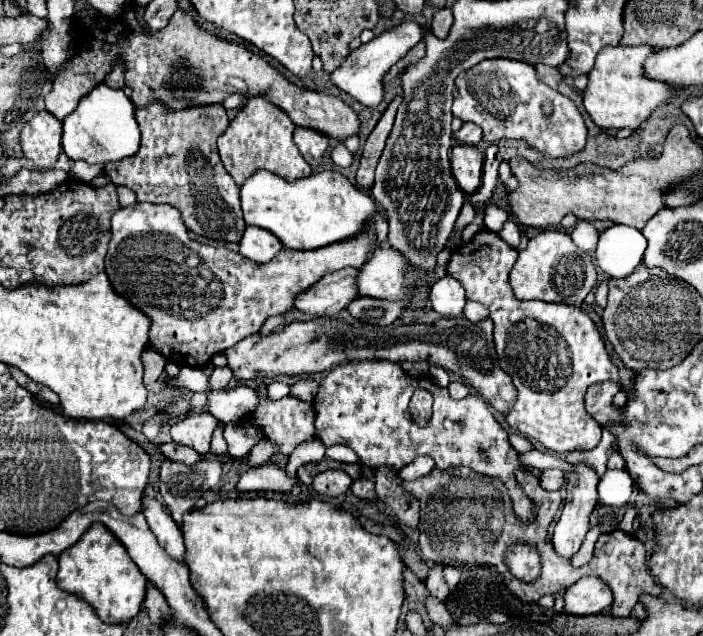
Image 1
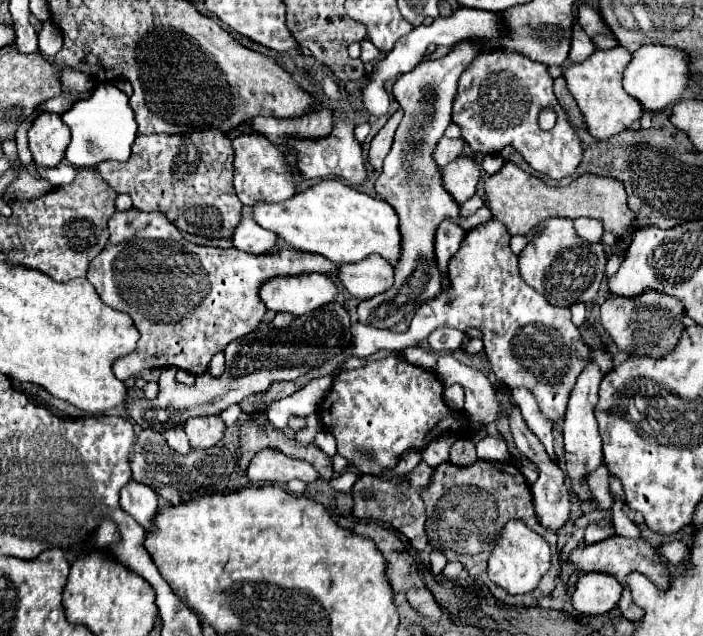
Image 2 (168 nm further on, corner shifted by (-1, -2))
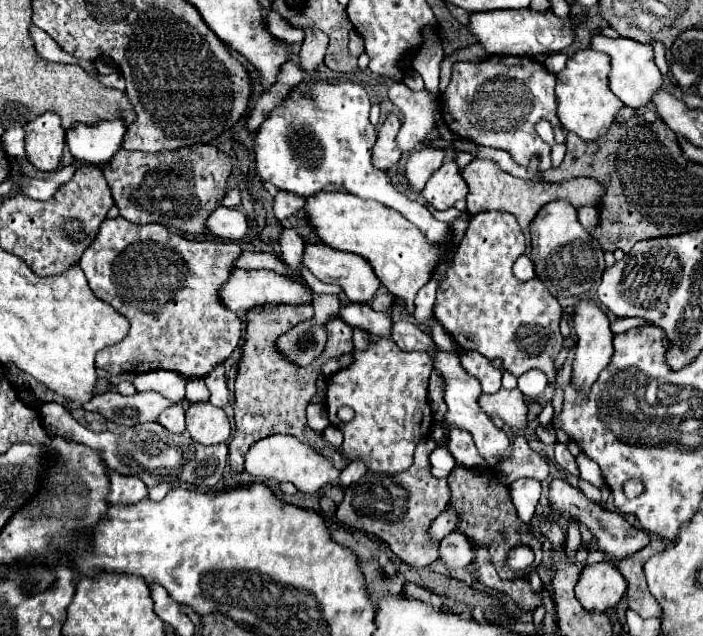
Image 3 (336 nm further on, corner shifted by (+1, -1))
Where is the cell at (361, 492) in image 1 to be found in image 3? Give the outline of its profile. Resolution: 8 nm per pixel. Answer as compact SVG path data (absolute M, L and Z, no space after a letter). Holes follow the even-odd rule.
M429 437L423 439L415 449L413 465L407 471L387 475L387 473L365 473L357 483L353 483L343 501L337 507L337 521L345 527L359 529L365 533L373 533L383 539L391 551L411 567L425 567L439 557L437 545L429 541L427 529L429 523L447 507L451 497L447 479L437 479L431 473L429 455L437 443Z

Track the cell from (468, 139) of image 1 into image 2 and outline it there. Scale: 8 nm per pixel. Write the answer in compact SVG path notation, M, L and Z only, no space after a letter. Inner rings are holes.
M439 138L437 146L435 146L435 162L439 162L439 168L447 166L451 160L455 160L461 150L463 150L465 142L459 138L459 140L451 140L451 138Z

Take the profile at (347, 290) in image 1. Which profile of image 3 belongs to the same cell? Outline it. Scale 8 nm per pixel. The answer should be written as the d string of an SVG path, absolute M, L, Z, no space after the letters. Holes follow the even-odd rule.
M237 269L233 271L233 275L229 277L229 283L225 283L225 287L221 287L221 297L225 299L225 305L237 313L245 313L253 307L275 307L275 305L303 305L303 303L311 303L313 299L313 291L309 289L309 285L275 273L275 271L253 271L253 269Z

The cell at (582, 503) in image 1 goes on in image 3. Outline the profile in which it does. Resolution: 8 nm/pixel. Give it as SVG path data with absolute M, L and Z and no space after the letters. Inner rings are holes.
M581 301L575 307L575 317L573 317L573 327L577 335L577 347L575 347L575 359L573 359L573 387L581 393L589 393L593 383L597 381L599 373L611 363L613 357L613 333L611 333L611 323L607 315L591 301Z

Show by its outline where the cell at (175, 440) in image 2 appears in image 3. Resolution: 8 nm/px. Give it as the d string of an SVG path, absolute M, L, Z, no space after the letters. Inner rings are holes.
M169 407L169 411L163 411L159 417L159 423L173 435L185 433L185 409L183 407Z

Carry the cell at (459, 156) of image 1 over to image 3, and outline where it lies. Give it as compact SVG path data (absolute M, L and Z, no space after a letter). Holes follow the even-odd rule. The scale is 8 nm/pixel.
M447 161L437 169L427 185L423 187L423 197L435 207L435 209L451 209L457 201L467 197L467 183L461 179L461 169L455 161Z

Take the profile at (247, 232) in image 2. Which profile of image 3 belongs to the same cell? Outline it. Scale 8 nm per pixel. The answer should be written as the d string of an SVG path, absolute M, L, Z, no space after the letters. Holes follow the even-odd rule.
M219 207L209 217L209 231L213 231L217 237L221 237L225 241L237 243L247 235L249 223L247 223L247 217L243 215L243 211Z

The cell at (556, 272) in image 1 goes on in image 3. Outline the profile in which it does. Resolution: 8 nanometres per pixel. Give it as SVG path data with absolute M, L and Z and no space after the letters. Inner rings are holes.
M563 199L547 203L531 221L531 259L535 261L535 275L553 297L579 297L597 285L605 271L603 255L605 251L597 239L579 225L577 211Z

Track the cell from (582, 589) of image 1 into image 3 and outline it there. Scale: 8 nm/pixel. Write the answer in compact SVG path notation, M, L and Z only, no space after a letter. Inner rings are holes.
M601 561L587 565L575 587L579 603L593 613L605 613L613 609L623 597L627 583L613 561Z

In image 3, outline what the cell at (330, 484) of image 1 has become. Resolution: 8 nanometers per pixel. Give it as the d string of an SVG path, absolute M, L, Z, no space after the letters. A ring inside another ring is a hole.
M353 461L353 463L349 463L343 471L341 471L341 475L339 475L339 481L341 481L341 487L349 487L351 483L355 483L363 473L365 473L367 469L365 469L365 465L361 465L359 461Z

